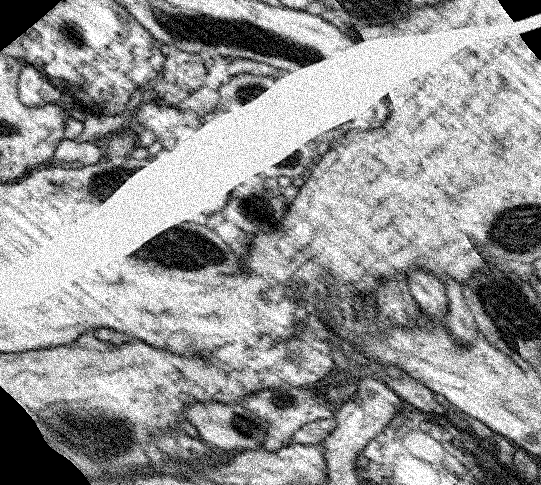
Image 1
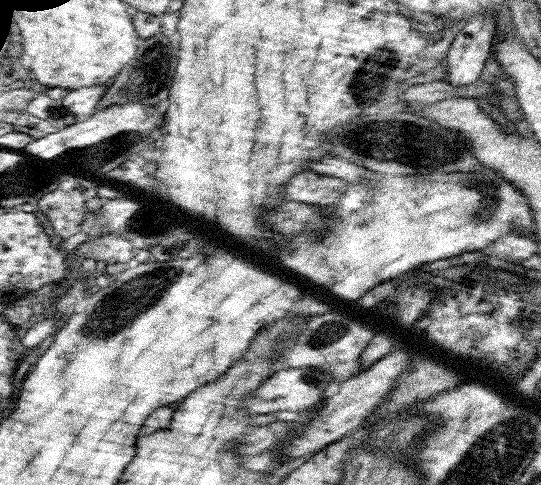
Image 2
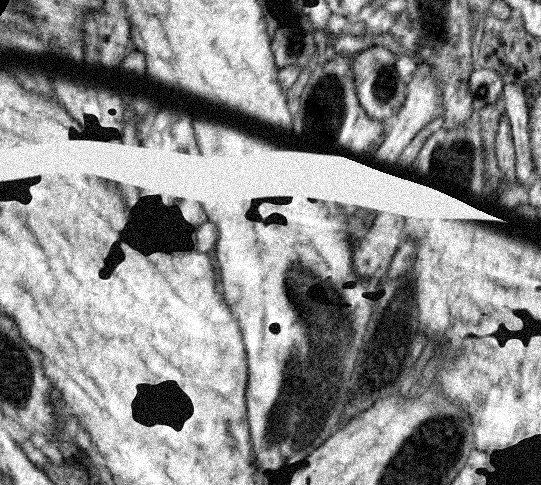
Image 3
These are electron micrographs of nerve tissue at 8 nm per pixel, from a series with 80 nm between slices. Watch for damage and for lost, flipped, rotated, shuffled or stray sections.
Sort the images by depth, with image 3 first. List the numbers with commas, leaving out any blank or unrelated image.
3, 2, 1

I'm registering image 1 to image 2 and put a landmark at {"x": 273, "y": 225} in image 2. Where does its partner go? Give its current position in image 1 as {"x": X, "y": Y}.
{"x": 372, "y": 272}

